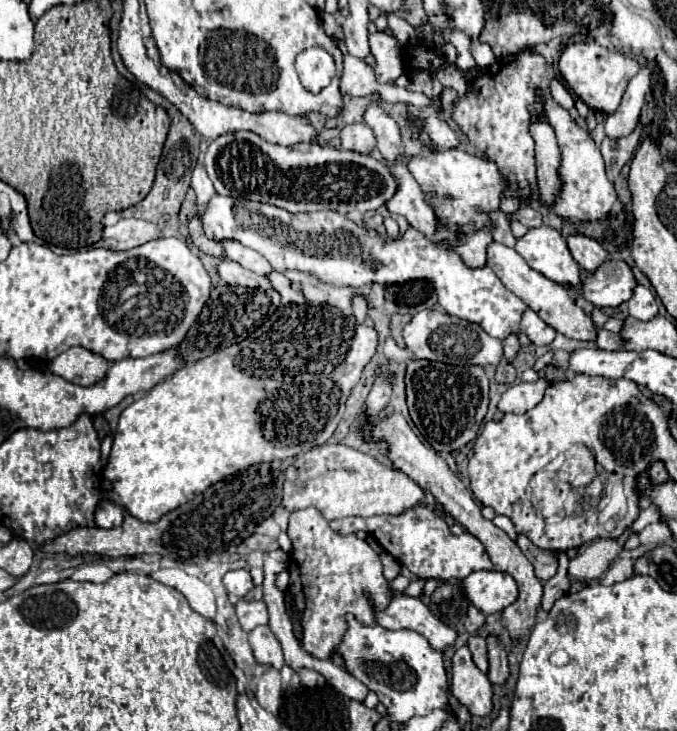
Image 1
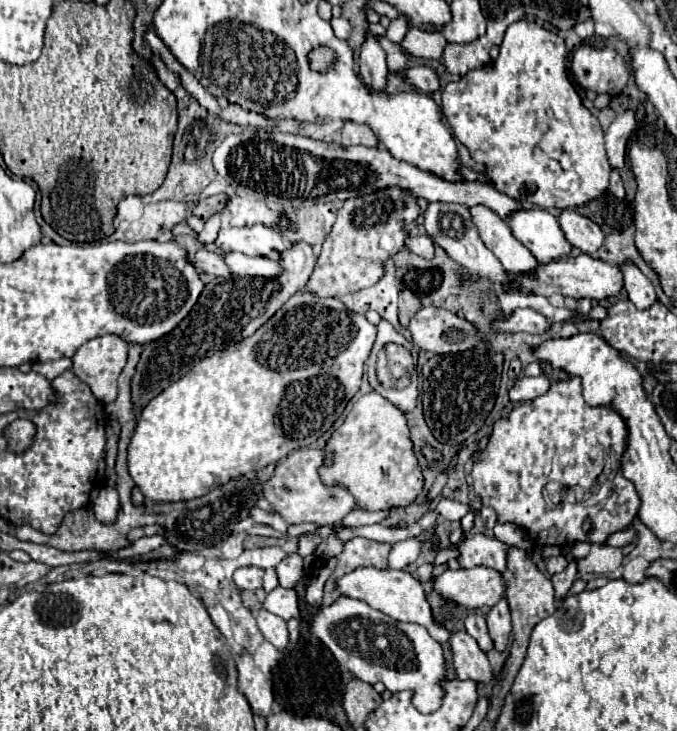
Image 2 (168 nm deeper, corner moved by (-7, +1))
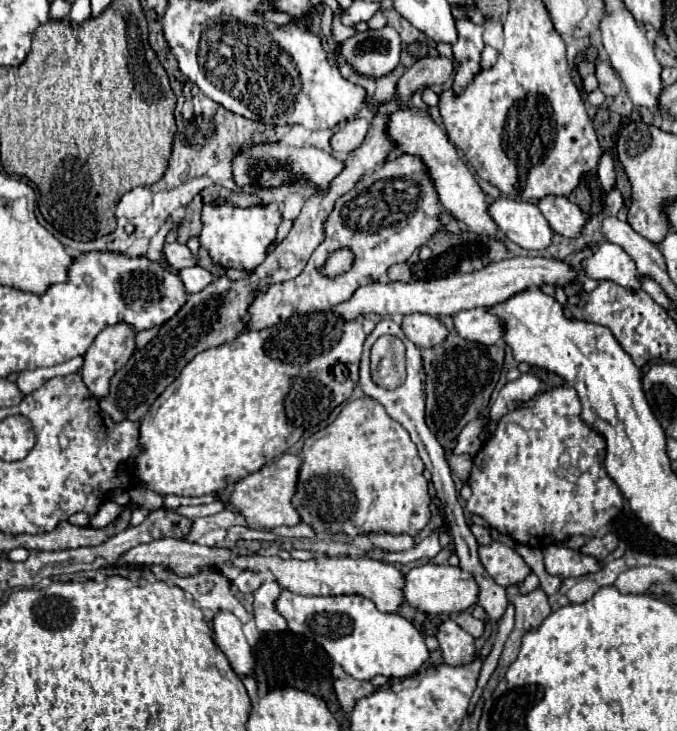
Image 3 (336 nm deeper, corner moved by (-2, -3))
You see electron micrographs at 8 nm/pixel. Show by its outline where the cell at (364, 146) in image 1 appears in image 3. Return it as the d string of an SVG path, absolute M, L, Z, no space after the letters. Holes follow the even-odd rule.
M358 117L356 121L346 121L344 125L340 125L340 129L332 137L332 149L334 149L332 155L341 159L341 155L348 155L354 149L358 149L368 133L368 127L370 123L364 117Z

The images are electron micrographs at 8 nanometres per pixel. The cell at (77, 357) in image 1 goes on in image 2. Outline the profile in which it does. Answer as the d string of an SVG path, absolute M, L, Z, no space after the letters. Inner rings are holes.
M103 335L87 341L73 355L73 373L85 381L93 395L109 405L117 397L117 377L127 363L129 343L117 335Z

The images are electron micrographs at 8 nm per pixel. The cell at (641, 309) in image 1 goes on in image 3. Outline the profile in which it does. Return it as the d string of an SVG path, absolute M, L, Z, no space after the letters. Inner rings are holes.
M600 243L596 253L586 259L584 271L588 277L596 281L614 281L630 291L642 289L642 279L636 271L636 265L632 265L632 259L624 249L612 243Z

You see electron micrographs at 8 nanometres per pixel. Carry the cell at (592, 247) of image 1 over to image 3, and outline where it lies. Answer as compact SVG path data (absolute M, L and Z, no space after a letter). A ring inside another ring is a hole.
M544 197L538 201L538 209L546 217L554 233L568 239L576 239L582 235L586 217L566 197Z

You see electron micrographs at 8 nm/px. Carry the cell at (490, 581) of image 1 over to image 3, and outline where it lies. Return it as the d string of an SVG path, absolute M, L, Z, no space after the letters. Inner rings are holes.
M426 563L422 567L412 569L406 575L406 585L404 585L404 597L406 603L422 609L424 613L430 615L440 615L440 613L462 613L470 609L472 605L478 603L478 583L474 577L460 567L450 567L450 565L432 565Z

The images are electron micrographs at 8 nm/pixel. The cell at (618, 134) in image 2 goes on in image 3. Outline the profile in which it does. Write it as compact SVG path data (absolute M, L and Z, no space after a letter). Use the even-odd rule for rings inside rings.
M604 151L604 155L600 157L600 167L598 167L598 179L602 189L610 191L614 187L616 181L616 169L614 169L614 161L612 161L612 153Z

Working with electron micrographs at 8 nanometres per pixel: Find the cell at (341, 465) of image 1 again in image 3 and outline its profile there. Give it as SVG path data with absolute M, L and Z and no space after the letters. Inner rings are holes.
M284 453L278 461L272 461L264 465L264 469L244 477L240 483L236 483L234 493L230 495L230 503L236 507L236 511L246 517L248 525L252 529L272 529L272 527L294 527L300 525L300 513L292 505L292 497L296 495L296 483L298 473L302 467L302 457Z

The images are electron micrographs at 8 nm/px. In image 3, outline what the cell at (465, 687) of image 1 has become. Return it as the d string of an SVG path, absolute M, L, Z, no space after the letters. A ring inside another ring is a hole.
M446 621L440 625L438 635L436 635L444 661L446 665L460 667L468 665L476 659L476 647L474 647L474 637L460 629L454 621Z

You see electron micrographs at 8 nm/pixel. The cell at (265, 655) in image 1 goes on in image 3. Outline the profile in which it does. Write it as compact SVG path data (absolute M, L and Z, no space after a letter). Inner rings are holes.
M266 581L254 591L254 619L260 633L282 633L286 631L286 621L274 609L274 601L280 595L280 585L276 581Z

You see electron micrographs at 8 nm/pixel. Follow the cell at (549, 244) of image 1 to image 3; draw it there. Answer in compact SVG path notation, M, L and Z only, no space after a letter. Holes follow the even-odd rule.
M504 197L494 201L488 211L498 229L522 249L540 251L552 243L554 233L534 203Z

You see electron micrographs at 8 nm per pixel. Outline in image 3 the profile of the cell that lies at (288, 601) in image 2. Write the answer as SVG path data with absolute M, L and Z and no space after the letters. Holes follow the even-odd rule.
M284 589L276 599L276 611L286 619L292 633L314 639L334 663L358 681L372 681L376 675L412 677L430 657L424 635L408 619L380 613L372 601L360 595L304 597Z

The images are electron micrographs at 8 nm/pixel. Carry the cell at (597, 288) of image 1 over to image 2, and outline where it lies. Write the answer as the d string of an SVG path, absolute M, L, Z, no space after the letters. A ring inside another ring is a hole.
M581 253L579 257L563 257L563 259L551 261L549 265L539 265L531 273L515 275L513 285L517 289L521 289L521 293L533 293L533 295L543 295L543 297L561 293L561 295L573 297L573 299L589 297L589 299L601 301L611 295L619 295L619 291L623 289L623 273L621 273L619 265L613 267L605 261L599 261L599 259L593 259L585 253Z

